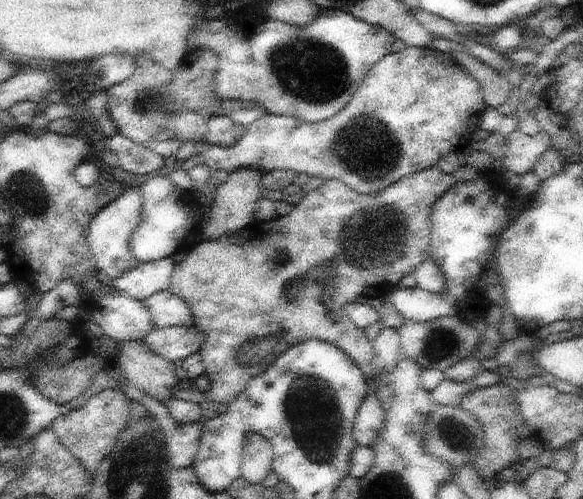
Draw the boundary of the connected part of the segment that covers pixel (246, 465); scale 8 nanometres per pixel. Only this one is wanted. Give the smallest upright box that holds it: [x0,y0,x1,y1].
[242,433,273,483]

